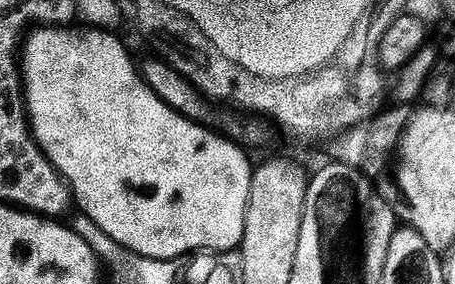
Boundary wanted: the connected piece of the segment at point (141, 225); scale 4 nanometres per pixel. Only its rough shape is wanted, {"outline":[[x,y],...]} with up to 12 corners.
{"outline":[[118,33],[21,42],[31,134],[143,258],[236,249],[244,147]]}

